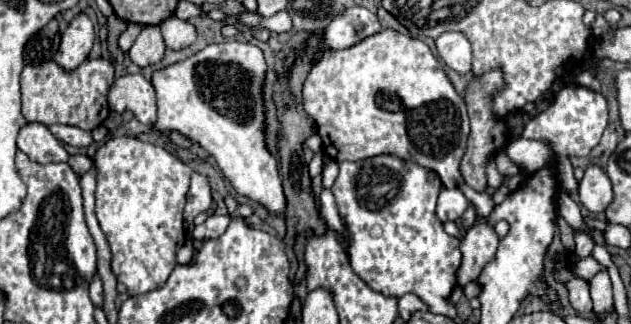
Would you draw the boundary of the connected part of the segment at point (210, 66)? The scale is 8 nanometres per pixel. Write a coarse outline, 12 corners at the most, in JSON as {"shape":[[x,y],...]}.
{"shape":[[207,45],[153,75],[161,131],[285,217],[265,147],[265,59]]}

